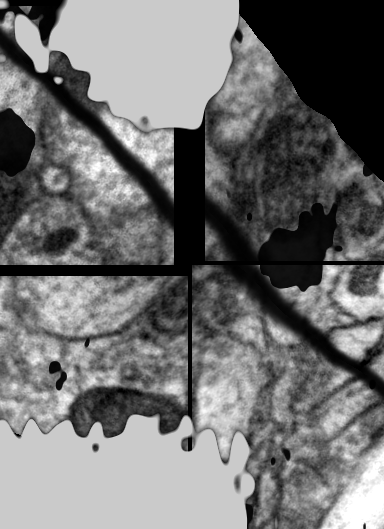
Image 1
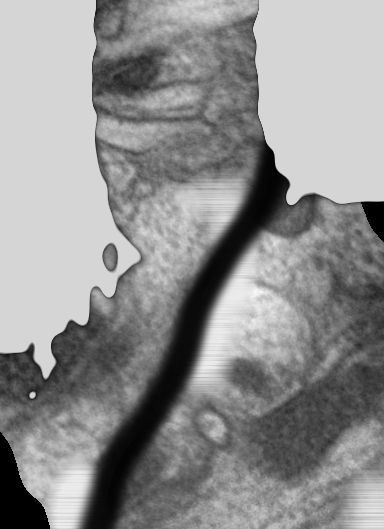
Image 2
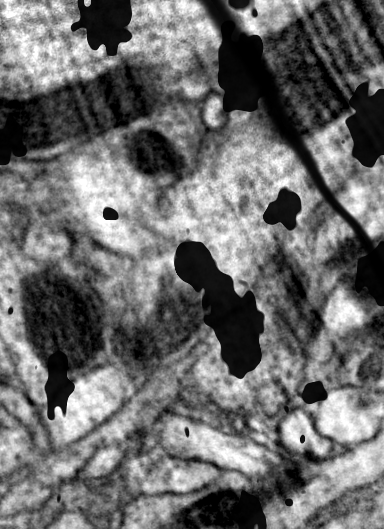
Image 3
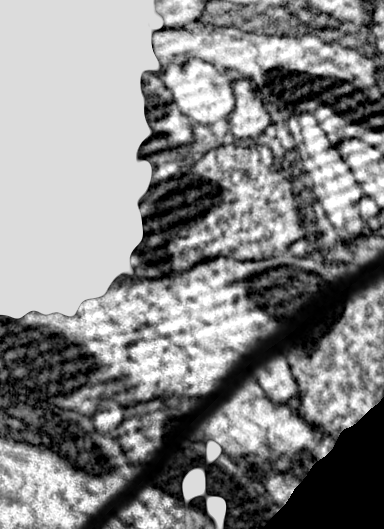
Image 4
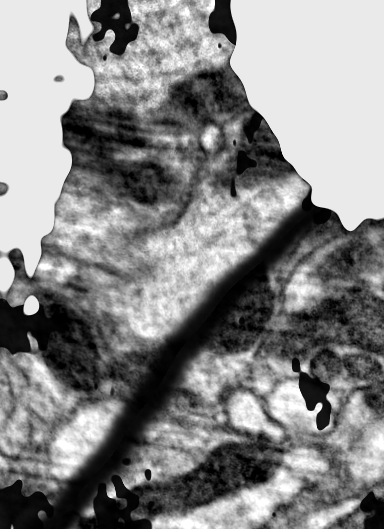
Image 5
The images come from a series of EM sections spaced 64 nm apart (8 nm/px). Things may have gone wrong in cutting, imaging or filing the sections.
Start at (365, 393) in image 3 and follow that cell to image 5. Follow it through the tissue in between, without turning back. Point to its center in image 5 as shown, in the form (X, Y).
(300, 405)

